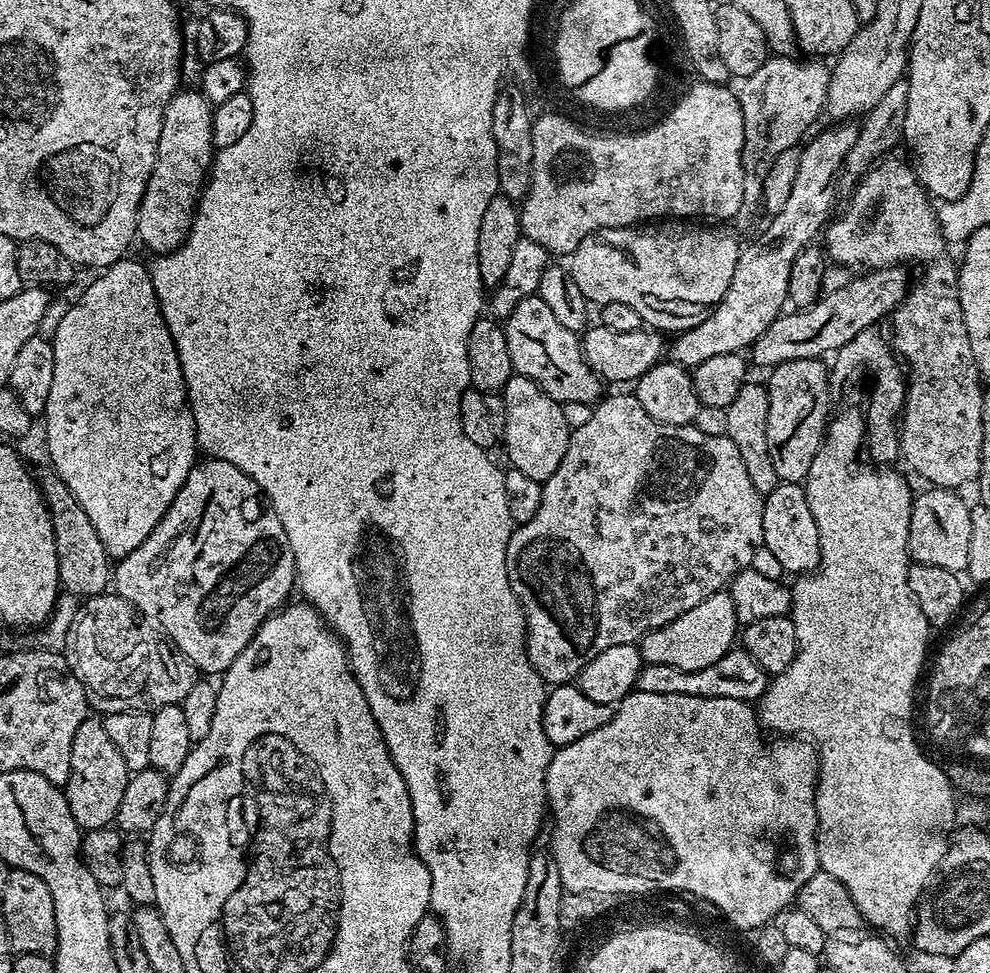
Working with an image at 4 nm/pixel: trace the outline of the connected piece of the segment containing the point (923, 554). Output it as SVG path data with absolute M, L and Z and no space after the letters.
M925 487L925 492L917 491L910 510L910 534L908 554L915 563L928 566L942 566L942 570L963 573L970 558L970 504L960 497L959 491L950 488Z

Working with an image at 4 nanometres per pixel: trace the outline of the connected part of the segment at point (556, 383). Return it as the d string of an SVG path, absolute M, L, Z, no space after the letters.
M540 295L522 298L503 321L502 327L515 375L530 378L546 395L561 405L574 401L595 405L601 399L602 381L586 362L581 337L566 330L566 326L554 318L550 306L542 302Z

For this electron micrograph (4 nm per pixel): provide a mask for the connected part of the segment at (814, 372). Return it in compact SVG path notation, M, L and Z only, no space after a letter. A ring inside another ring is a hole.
M798 358L790 362L782 362L771 369L769 380L766 380L768 397L770 398L770 414L766 414L766 446L770 446L770 462L774 462L774 470L781 482L800 484L810 470L810 462L814 462L814 454L818 454L820 444L824 440L826 425L830 419L828 412L829 365L823 359Z

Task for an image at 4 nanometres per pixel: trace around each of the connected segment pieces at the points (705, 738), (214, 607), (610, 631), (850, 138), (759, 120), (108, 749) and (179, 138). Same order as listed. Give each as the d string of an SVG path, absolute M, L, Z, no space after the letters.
M633 690L633 691L631 691L631 692L629 692L629 693L628 693L628 695L627 695L627 696L625 696L625 697L624 697L624 699L623 699L623 700L621 700L621 701L620 701L620 703L619 703L619 704L617 704L617 705L615 705L615 708L614 708L614 711L613 711L613 713L612 713L612 717L611 717L611 718L610 718L610 722L606 722L606 726L598 726L598 730L593 730L593 731L592 731L592 732L591 732L591 734L586 734L586 735L585 735L585 736L583 736L583 738L578 738L578 742L570 742L570 743L569 743L569 744L567 744L567 745L566 745L566 746L562 746L562 747L561 747L561 748L556 748L556 749L555 749L555 751L553 751L553 753L552 753L552 761L551 761L551 762L550 762L550 766L549 766L549 767L548 767L548 769L547 769L547 770L546 770L546 782L545 782L545 783L544 783L544 794L545 794L545 797L546 797L546 808L547 808L547 811L548 811L548 812L549 812L549 813L550 813L550 820L551 820L551 816L552 816L552 848L551 848L551 847L550 847L550 855L551 855L551 857L552 857L552 860L553 860L553 862L555 862L555 863L556 863L556 865L557 865L557 866L558 866L558 874L559 874L559 875L560 875L560 877L561 877L561 878L562 878L562 886L563 886L563 887L564 887L564 891L565 891L565 893L570 893L570 892L580 892L580 891L597 891L597 892L599 892L599 893L601 893L601 894L612 894L612 895L626 895L626 896L628 896L628 897L631 897L631 898L632 898L632 897L635 897L635 896L636 896L636 894L635 894L635 892L689 892L689 894L690 894L690 895L692 895L692 896L697 896L697 898L698 898L698 899L700 899L700 900L705 900L705 902L706 902L706 903L708 903L708 904L713 904L713 906L714 906L714 907L716 907L716 908L717 908L717 910L718 910L718 911L720 911L720 912L721 912L721 914L722 914L722 915L724 915L724 916L725 916L725 918L726 918L726 919L728 919L728 920L729 920L729 922L730 922L730 923L732 923L732 924L733 924L733 926L734 926L734 927L736 927L736 928L752 928L752 929L751 929L751 930L759 930L759 929L761 929L761 928L763 928L763 927L764 927L764 925L765 925L765 924L767 924L767 923L769 923L769 922L772 922L772 921L775 921L775 919L776 919L776 915L777 915L777 914L778 914L778 913L779 913L779 912L783 912L783 911L784 911L784 909L785 909L785 908L787 908L787 907L789 907L789 905L791 905L791 904L792 904L792 903L793 903L793 901L795 901L795 900L796 900L796 899L797 899L797 896L798 896L798 895L799 895L799 893L800 893L800 890L801 890L801 888L802 888L802 886L806 886L806 882L810 882L810 878L811 878L811 877L812 877L812 875L814 875L814 874L815 874L815 873L816 873L816 872L817 872L817 871L818 871L818 869L819 869L819 867L820 867L820 863L819 863L819 862L818 862L818 850L817 850L817 849L816 849L816 781L817 781L817 779L818 779L818 773L819 773L819 770L820 770L820 762L819 762L819 759L818 759L818 752L817 752L817 749L816 749L816 748L815 748L815 747L813 747L813 745L812 745L812 744L811 744L811 743L809 743L809 741L808 741L808 740L807 740L807 739L804 739L804 738L776 738L776 739L773 739L773 740L776 740L776 741L774 741L774 742L773 742L773 744L772 744L772 748L773 748L773 750L774 750L774 751L776 751L776 752L780 752L780 776L779 776L779 774L778 774L778 773L776 773L776 768L775 768L775 766L774 766L774 765L772 765L772 760L771 760L771 758L770 758L770 757L768 757L768 752L767 752L767 750L766 750L766 749L764 749L764 740L763 740L763 738L762 738L762 737L760 737L760 732L761 732L761 733L762 733L762 725L761 725L761 723L760 723L760 721L759 721L759 719L758 719L758 712L757 712L757 709L756 709L756 708L755 708L755 707L753 707L753 705L752 705L752 704L751 704L751 703L749 703L749 701L746 701L746 700L739 700L739 699L738 699L738 698L700 698L700 697L698 697L698 696L691 696L691 695L690 695L690 694L646 694L646 693L645 693L645 692L638 692L638 691L635 691L635 690Z
M211 458L201 459L193 466L186 482L182 482L182 490L178 490L174 502L170 502L170 510L166 510L166 514L160 519L158 526L154 526L150 538L146 538L146 542L142 542L142 546L138 546L138 550L123 556L114 568L115 595L126 598L126 602L133 604L145 620L157 625L160 631L175 644L176 648L182 650L182 654L186 654L186 658L190 658L190 662L200 674L224 673L234 662L234 658L238 658L238 654L242 654L242 650L246 650L246 646L252 641L254 634L262 624L289 603L291 596L288 595L291 594L292 588L294 592L297 584L296 563L294 562L294 550L290 550L290 538L286 538L286 530L282 530L282 522L278 522L278 514L268 503L264 493L248 475L242 470L238 470L238 466L225 460Z
M634 394L607 396L593 407L590 418L583 426L571 429L566 454L562 454L558 470L554 470L554 474L543 481L542 502L534 518L513 527L512 537L506 546L506 570L510 586L524 611L524 644L534 670L548 686L573 683L582 669L595 656L602 654L602 650L610 646L636 644L650 630L666 626L666 622L674 622L678 614L686 614L686 610L698 606L698 602L710 598L710 594L721 591L737 572L751 565L754 554L764 542L764 497L754 490L754 482L750 482L750 474L746 474L746 466L742 463L742 454L738 454L738 446L734 446L728 435L702 434L702 430L698 430L693 423L666 426L666 422L650 418Z
M836 122L825 132L820 132L808 145L800 148L798 174L790 198L771 217L764 233L753 244L745 243L740 249L738 266L734 266L734 278L726 294L716 307L699 322L684 329L671 341L670 356L675 363L689 370L696 368L706 358L714 354L743 353L751 349L754 341L785 311L789 299L790 270L794 258L801 249L809 247L816 232L823 233L832 208L832 184L837 183L840 169L844 167L844 156L854 146L860 133L859 127L852 122Z
M771 55L754 74L741 81L742 86L736 92L745 125L749 129L765 128L773 153L795 147L827 105L831 69L820 60L798 61Z
M103 719L84 720L74 733L74 746L70 750L70 778L63 789L70 814L74 814L74 822L81 830L107 828L115 821L122 794L126 794L129 775L126 762L122 762L122 754L118 754L118 746L114 746L106 735Z
M177 91L166 106L162 134L158 138L158 154L154 170L138 210L136 230L139 243L144 243L154 254L173 252L184 243L196 211L196 201L206 183L206 173L214 159L212 142L212 109L203 92Z

